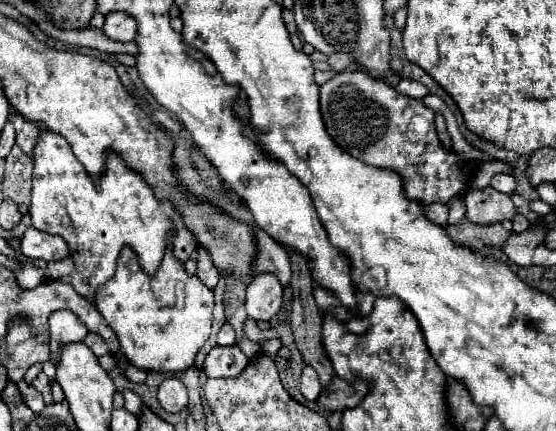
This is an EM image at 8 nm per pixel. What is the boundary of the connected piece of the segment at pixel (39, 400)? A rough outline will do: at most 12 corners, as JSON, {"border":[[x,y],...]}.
{"border":[[23,379],[17,383],[25,403],[41,411],[45,407],[43,395]]}

